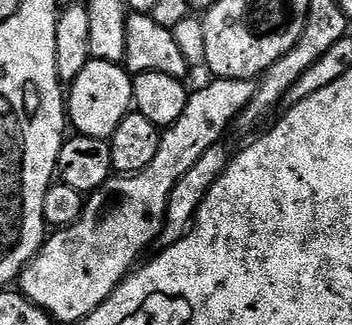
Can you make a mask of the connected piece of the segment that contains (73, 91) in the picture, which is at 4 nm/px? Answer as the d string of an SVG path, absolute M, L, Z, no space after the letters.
M98 60L87 62L85 68L81 68L81 72L70 82L69 89L65 94L65 105L70 125L78 133L85 136L110 140L113 132L117 132L117 124L121 124L121 120L125 120L125 116L132 113L133 84L131 80L132 75L120 63L100 62Z

